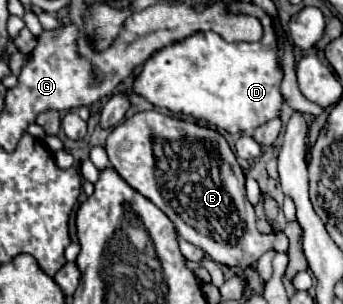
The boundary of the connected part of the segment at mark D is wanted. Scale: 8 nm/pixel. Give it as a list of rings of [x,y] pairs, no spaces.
[[[267,21],[267,25],[265,25],[265,35],[263,35],[263,39],[257,41],[257,43],[243,43],[243,41],[239,41],[239,43],[227,43],[221,35],[217,35],[217,33],[213,33],[213,31],[193,33],[191,37],[185,37],[185,39],[179,41],[179,43],[171,43],[171,45],[165,45],[163,49],[159,49],[159,51],[155,51],[155,53],[141,65],[139,75],[133,79],[131,93],[145,97],[149,103],[153,103],[153,105],[159,107],[159,109],[169,109],[173,115],[185,115],[185,117],[191,117],[191,119],[195,119],[195,121],[203,121],[203,123],[213,125],[213,127],[217,127],[217,129],[223,129],[223,131],[227,131],[227,133],[231,133],[231,135],[235,135],[235,133],[245,133],[245,131],[251,133],[255,127],[267,123],[267,121],[273,119],[273,117],[279,117],[279,109],[281,109],[281,103],[283,103],[283,97],[281,97],[281,91],[279,91],[279,83],[281,83],[281,79],[283,79],[283,71],[279,69],[279,59],[277,59],[277,49],[275,49],[275,47],[277,47],[275,31],[273,31],[273,27],[269,25],[269,21]]]

